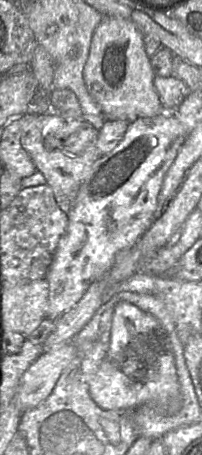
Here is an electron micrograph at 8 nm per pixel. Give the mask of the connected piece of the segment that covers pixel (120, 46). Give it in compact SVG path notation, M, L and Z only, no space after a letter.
M104 16L93 34L84 68L87 89L101 107L104 118L132 123L139 118L152 118L164 113L154 86L155 76L151 57L145 51L144 33L130 20Z

